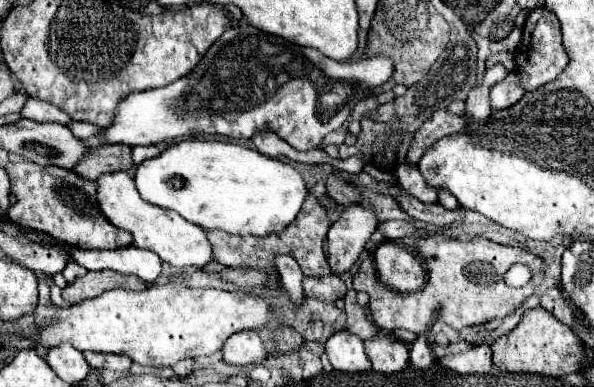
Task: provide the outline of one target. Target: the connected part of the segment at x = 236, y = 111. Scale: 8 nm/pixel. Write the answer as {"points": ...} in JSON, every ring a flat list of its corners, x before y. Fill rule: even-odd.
{"points":[[251,24,229,28,203,56,203,60,195,66,195,72,177,80,175,84,153,88,145,92,135,92,127,96,115,114,113,124,105,130,103,138,109,144,127,144,127,146,151,146,161,142,187,140,189,136,203,134,221,134,227,138,251,138,255,132,271,130,279,138,283,138,295,150,311,150,315,148,323,136,339,128,359,98,373,88,383,86,393,76,393,64,389,56,371,56,357,62,335,62,323,56,315,48,303,48,291,44,279,36,267,34],[331,80,345,80,353,84,353,96,339,110,331,110,321,104,321,96,329,92]]}

